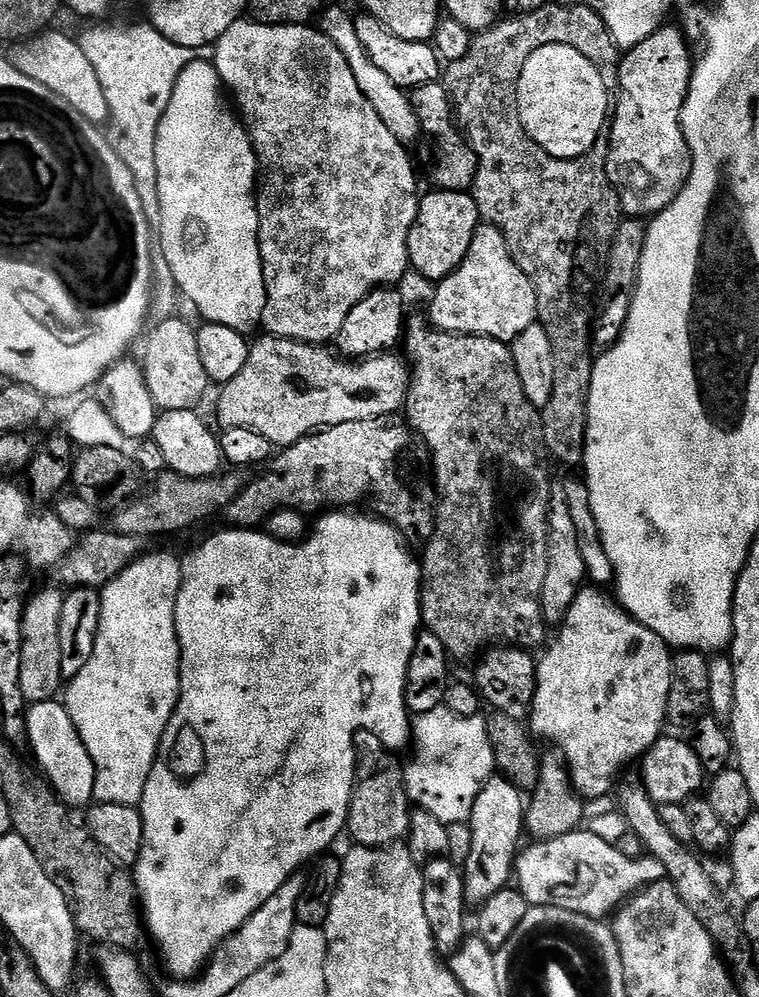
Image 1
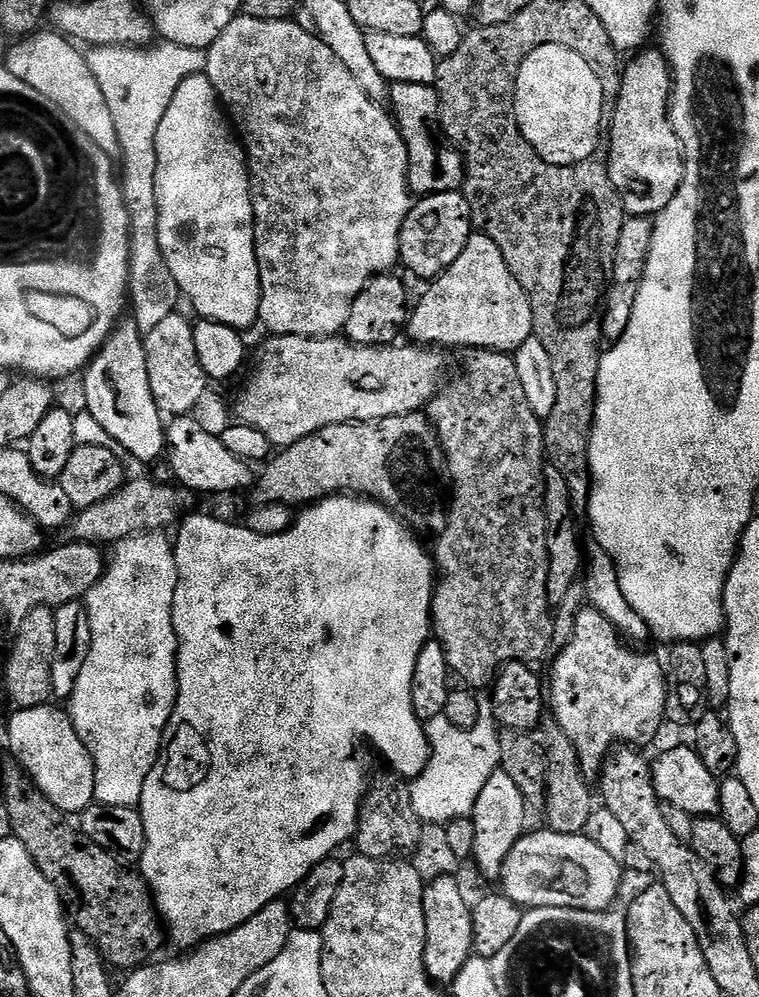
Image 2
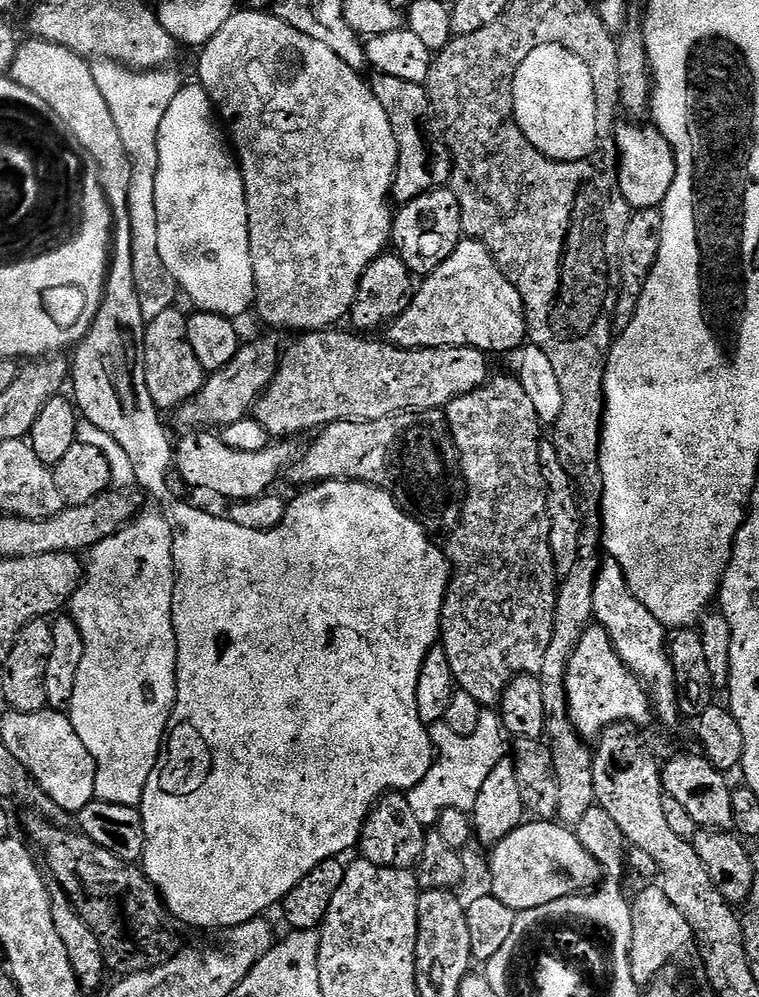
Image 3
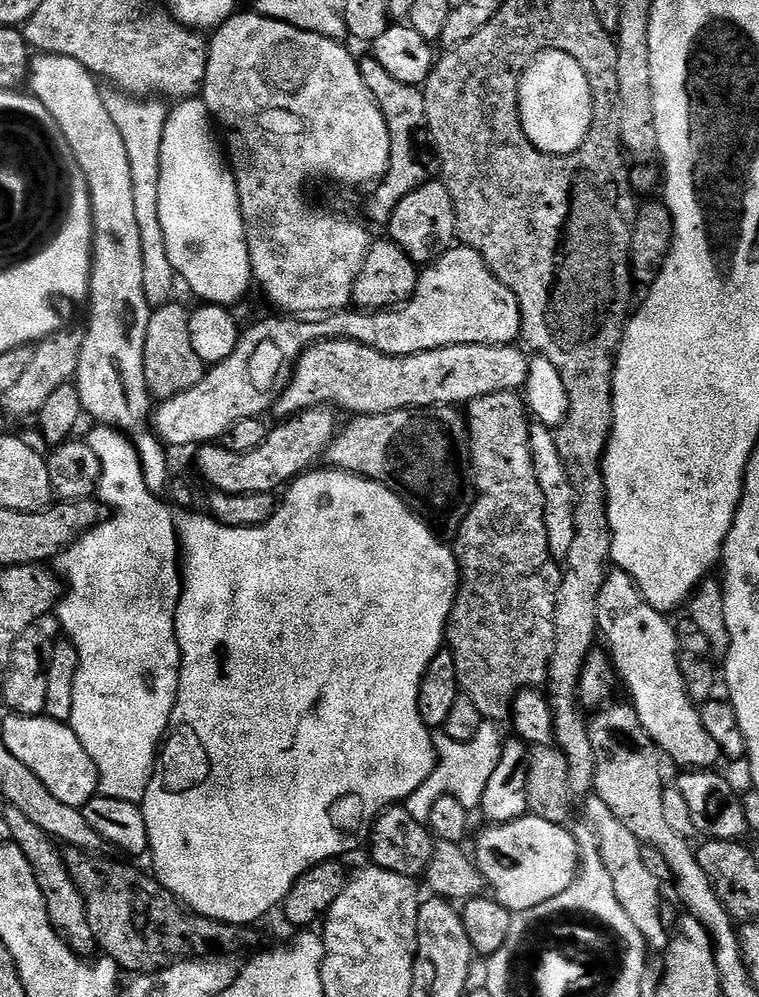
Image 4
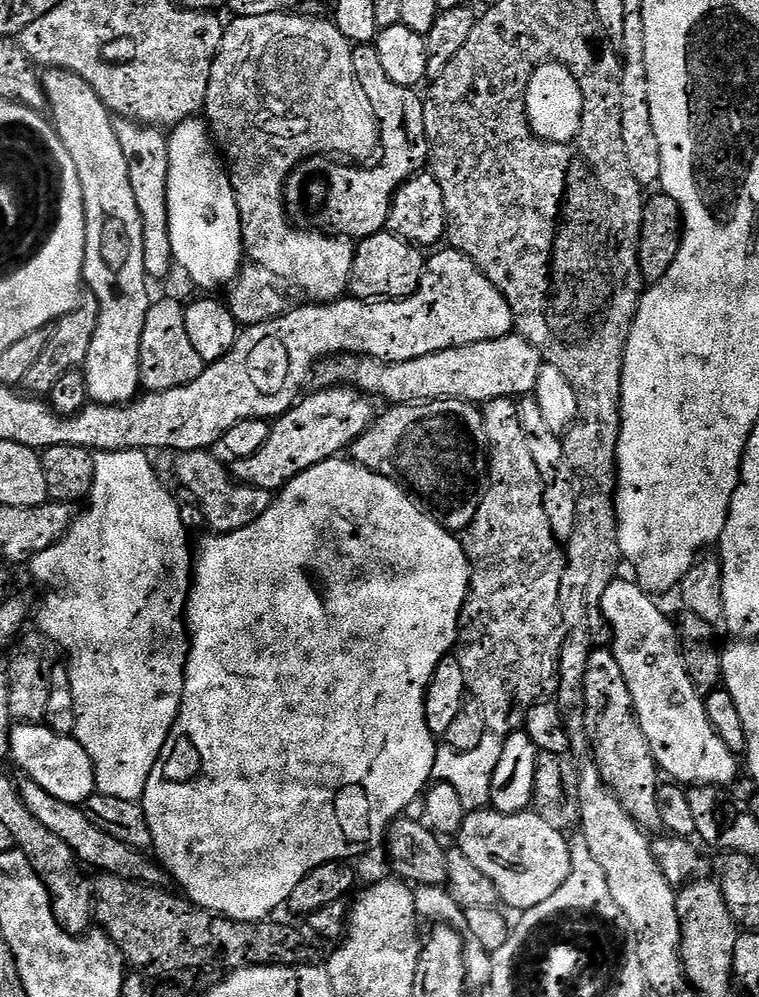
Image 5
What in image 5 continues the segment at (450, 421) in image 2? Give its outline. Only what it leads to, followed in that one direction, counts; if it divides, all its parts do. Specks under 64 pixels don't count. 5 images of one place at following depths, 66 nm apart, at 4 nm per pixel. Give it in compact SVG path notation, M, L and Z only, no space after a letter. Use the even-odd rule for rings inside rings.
M509 398L506 400L489 400L483 405L484 426L488 433L488 447L486 455L488 457L488 483L484 490L484 497L478 506L478 514L470 522L470 526L462 533L462 543L464 553L472 567L472 587L462 606L460 615L460 627L458 629L458 643L454 649L454 654L462 666L462 674L466 678L466 692L475 704L480 707L484 715L484 727L489 733L498 737L506 737L512 732L521 731L526 715L525 710L534 704L541 703L544 696L549 695L550 689L557 683L558 669L560 667L560 651L564 641L564 627L562 626L562 614L560 613L560 603L558 602L558 590L562 586L562 574L564 573L565 549L561 541L554 538L550 530L550 522L546 522L546 513L543 510L543 490L544 484L538 474L538 467L534 464L533 455L528 445L528 436L524 433L524 428L520 424L519 410L517 401Z

